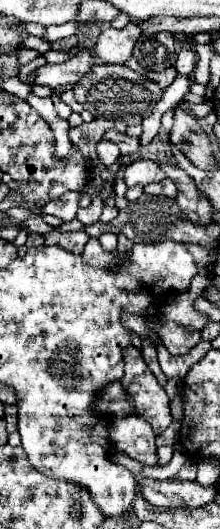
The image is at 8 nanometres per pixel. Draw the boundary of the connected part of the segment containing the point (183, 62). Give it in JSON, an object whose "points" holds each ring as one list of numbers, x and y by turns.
{"points":[[185,37,185,39,181,39,181,43,179,43,179,53,177,53,175,69,177,69,177,73,181,73,181,75,191,75,191,73,195,71,195,63,197,63,197,57,195,57,191,39]]}

